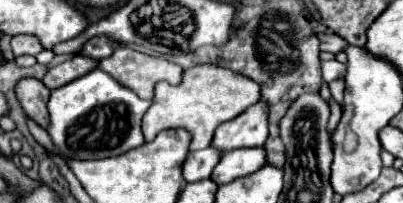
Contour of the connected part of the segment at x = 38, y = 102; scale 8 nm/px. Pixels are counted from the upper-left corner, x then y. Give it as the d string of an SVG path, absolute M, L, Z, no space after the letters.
M24 78L18 82L16 86L16 96L20 100L20 104L24 106L26 114L36 122L40 124L42 128L48 128L50 126L50 120L48 120L48 98L50 98L50 90L36 78Z

